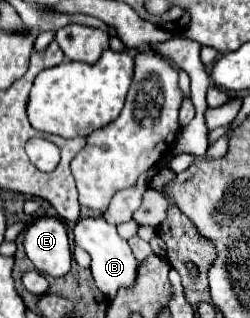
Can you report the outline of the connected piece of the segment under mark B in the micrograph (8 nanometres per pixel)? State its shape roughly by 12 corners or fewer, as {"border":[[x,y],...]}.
{"border":[[101,216],[73,228],[107,300],[133,286],[139,262]]}

